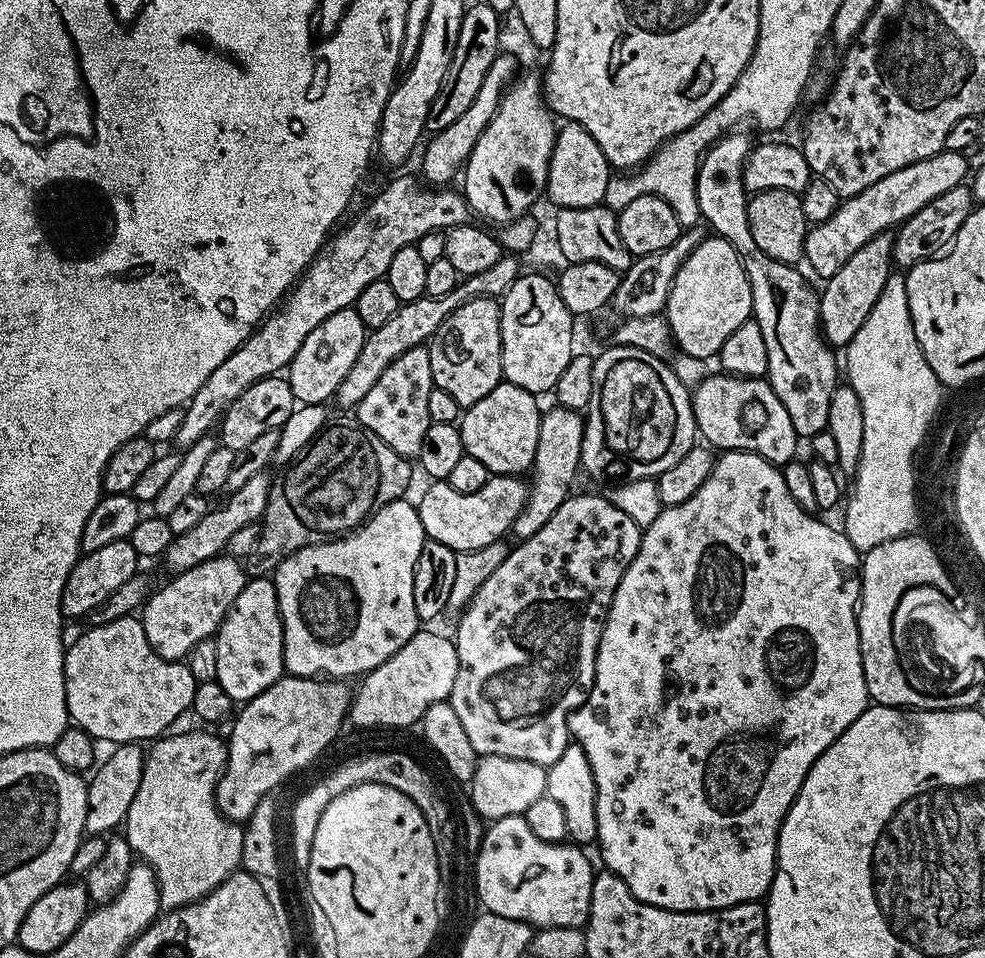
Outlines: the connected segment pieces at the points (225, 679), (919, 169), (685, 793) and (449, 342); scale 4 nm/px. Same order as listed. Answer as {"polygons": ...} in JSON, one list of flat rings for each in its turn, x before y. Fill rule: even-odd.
{"polygons":[[[268,576,249,579,242,594,234,598,214,637,216,643,216,672,214,679,234,702,253,700,258,694,285,675,284,631,278,610,276,585]],[[939,152,922,162,902,166,902,170,894,170,894,174,886,174,886,178,874,182,874,186,866,186,866,190,862,190,857,196,841,199,830,218,809,227,804,243,806,264,820,278,833,276,838,270,842,270,842,265,857,250,862,250,862,246,870,242,870,238,903,224,905,220,918,214,922,206,934,202,938,194,946,194,946,190,954,190,954,186,965,183,969,175,968,158,963,152]],[[725,451,712,467,712,473,706,478,706,482,702,482,702,486,698,486,698,490,694,490,694,494,690,494,690,498,686,498,686,502,669,508,661,507,658,518,654,518,654,522,650,522,650,526,643,529,638,554,634,558,634,562,630,562,626,574,622,574,622,582,618,582,618,590,612,599,598,646,596,677,592,688,588,691,586,702,568,719,568,731,571,739,579,744,580,749,586,754,586,758,590,762,590,770,594,774,596,817,598,818,596,844,598,849,600,848,601,858,604,859,603,867,607,871,618,874,618,878,622,878,622,882,626,882,630,894,634,894,634,898,638,898,644,904,675,912,705,912,715,908,729,908,735,904,750,904,767,897,776,873,776,847,778,846,780,827,790,810,790,806,796,801,796,796,802,790,802,782,806,782,806,774,810,774,814,762,818,762,820,755,870,706,866,678,862,670,860,622,858,619,862,556,844,531,839,527,831,528,826,521,819,520,819,518,819,515,804,510,790,496,790,491,786,490,786,482,783,481,781,469,777,465,772,464,757,452]],[[483,296,458,306,458,310,454,310,450,318,446,318,446,322,442,322,440,329,432,335,427,350,430,354,430,374,433,385,446,390,446,394,450,394,450,398,454,398,454,402,458,402,461,409,468,408,474,402,486,398,486,394,490,394,494,386,502,383,504,374,502,342,500,341,500,300,491,296]]]}

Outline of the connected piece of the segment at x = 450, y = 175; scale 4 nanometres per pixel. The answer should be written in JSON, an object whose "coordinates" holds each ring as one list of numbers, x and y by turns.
{"coordinates":[[507,50,501,51,494,58,490,70,486,70,486,78,482,78,482,87,478,89,474,102,470,102,468,109,456,121,450,122,450,126,435,133,428,145,423,145,424,157,420,160,420,168,429,185,448,186,453,183,455,176,457,179,458,173,468,163,468,155,474,150,474,142,478,142,478,138,482,138,482,130,490,126,490,118,494,118,494,114,500,109,502,98,517,75,515,58]]}

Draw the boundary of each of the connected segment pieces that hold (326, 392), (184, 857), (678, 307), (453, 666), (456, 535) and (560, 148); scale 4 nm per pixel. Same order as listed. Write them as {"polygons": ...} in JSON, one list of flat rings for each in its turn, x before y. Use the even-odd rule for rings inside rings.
{"polygons":[[[355,307,338,310,330,314,330,318,314,326,314,330,306,334,306,342,298,346,298,354,294,354,286,369,286,378,290,382,290,390,294,390,296,401,301,405,331,401,338,386,342,386,342,378,350,374,350,366,354,366,358,350,362,350,365,335,364,323,362,318,358,318]],[[204,731,208,732,180,732,177,736,168,734,163,738,157,739,155,743,147,749,144,758,142,778,138,782,138,794,134,794,134,802,130,802,128,817,124,819,122,825,123,835,126,837,133,853,135,853,143,863,150,865,154,870,156,881,158,882,158,890,160,891,160,906,161,909,164,910,179,910,186,904,196,903,196,901,201,900,201,898,208,895,208,893,213,892,222,881,241,867,242,838,244,837,243,827,241,827,239,823,228,820,216,809,216,784,220,780,224,768,228,765,228,745,215,731]],[[705,235,682,262,670,286,666,319,681,353,711,361,721,346,752,316,752,291,740,255,720,236]],[[418,630,382,666,367,673,355,685,352,706,350,709,350,720,360,728,408,728,412,723,423,721,426,710,435,704,443,704,451,697,454,690,454,678,458,678,458,650,455,639,443,636,440,632,424,632]],[[489,475,486,486,482,486,482,490,474,490,474,494,458,494,458,490,447,482,429,483,429,488,418,499,425,537,437,540,456,553,478,550,482,546,490,546,490,542,507,537,507,532,511,528,513,531,520,519,522,506,526,506,530,488,522,481,520,476]],[[564,122,556,129,554,150,548,163,548,186,546,196,562,208,589,208,603,204,606,186,610,179,610,165,602,146,590,138,586,126],[609,172,609,173,608,173]]]}

